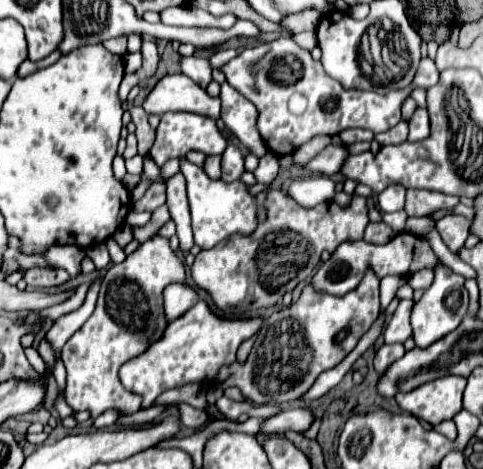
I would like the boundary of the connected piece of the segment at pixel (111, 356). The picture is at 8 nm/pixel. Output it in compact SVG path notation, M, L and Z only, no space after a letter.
M161 236L149 238L125 262L107 270L93 314L63 346L63 364L67 368L65 400L73 410L89 410L91 418L97 418L107 408L119 408L123 414L139 410L141 396L125 390L117 372L127 360L145 352L147 346L163 336L167 328L163 290L167 284L183 282L185 266L171 250L169 240Z

